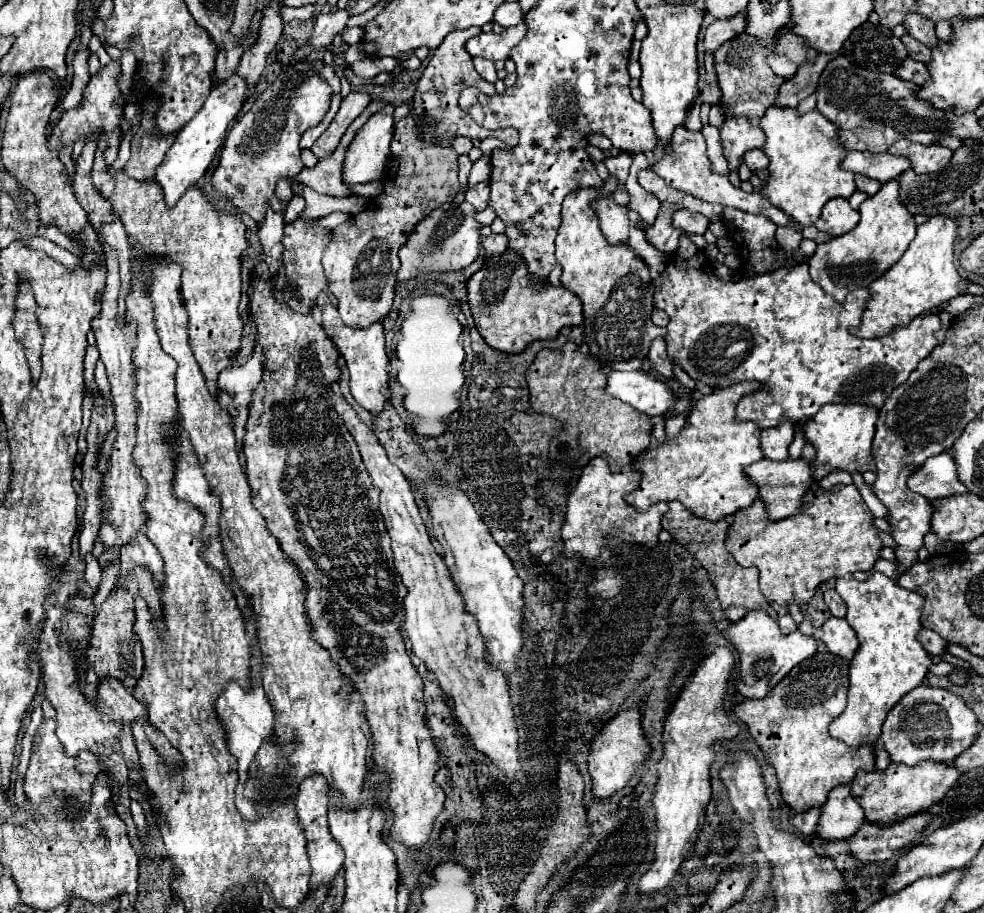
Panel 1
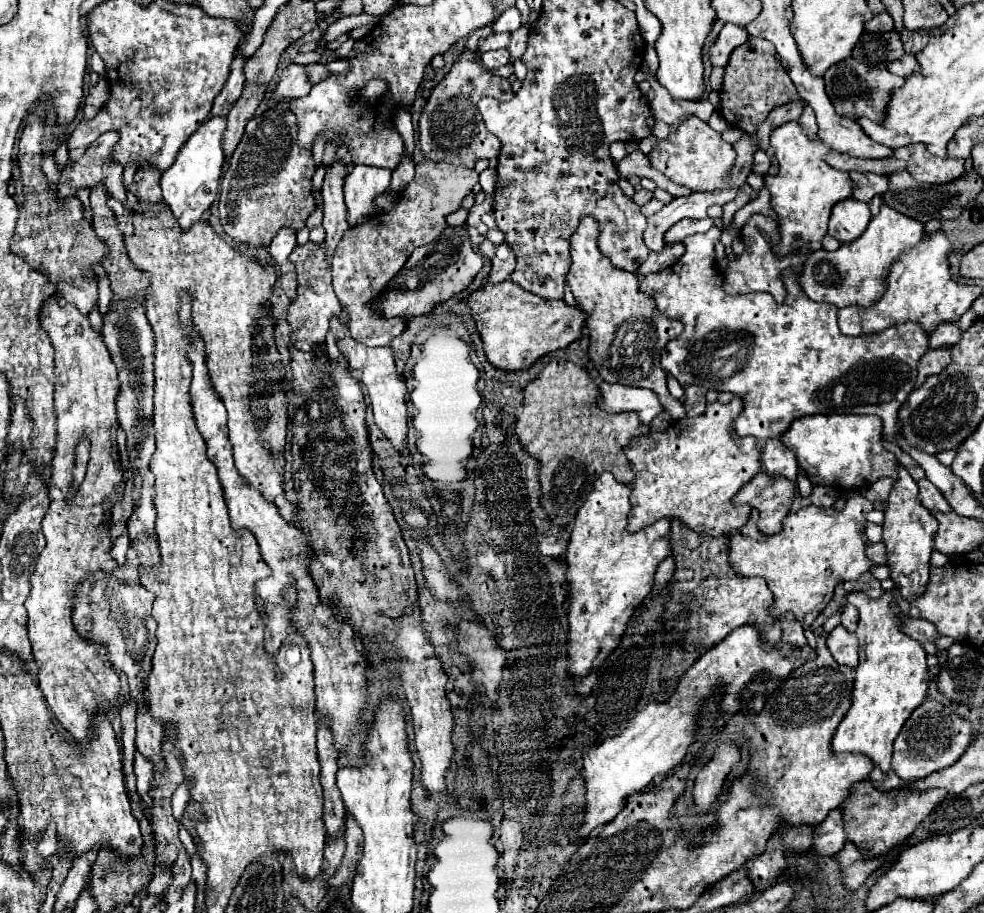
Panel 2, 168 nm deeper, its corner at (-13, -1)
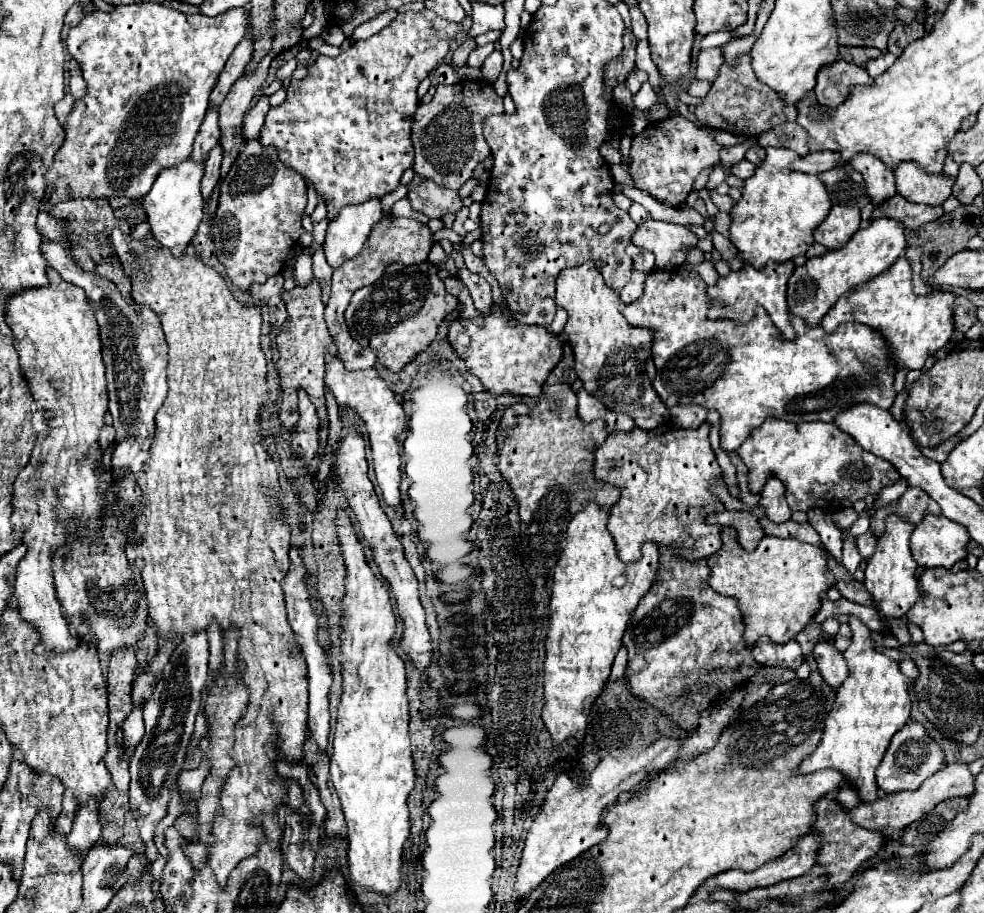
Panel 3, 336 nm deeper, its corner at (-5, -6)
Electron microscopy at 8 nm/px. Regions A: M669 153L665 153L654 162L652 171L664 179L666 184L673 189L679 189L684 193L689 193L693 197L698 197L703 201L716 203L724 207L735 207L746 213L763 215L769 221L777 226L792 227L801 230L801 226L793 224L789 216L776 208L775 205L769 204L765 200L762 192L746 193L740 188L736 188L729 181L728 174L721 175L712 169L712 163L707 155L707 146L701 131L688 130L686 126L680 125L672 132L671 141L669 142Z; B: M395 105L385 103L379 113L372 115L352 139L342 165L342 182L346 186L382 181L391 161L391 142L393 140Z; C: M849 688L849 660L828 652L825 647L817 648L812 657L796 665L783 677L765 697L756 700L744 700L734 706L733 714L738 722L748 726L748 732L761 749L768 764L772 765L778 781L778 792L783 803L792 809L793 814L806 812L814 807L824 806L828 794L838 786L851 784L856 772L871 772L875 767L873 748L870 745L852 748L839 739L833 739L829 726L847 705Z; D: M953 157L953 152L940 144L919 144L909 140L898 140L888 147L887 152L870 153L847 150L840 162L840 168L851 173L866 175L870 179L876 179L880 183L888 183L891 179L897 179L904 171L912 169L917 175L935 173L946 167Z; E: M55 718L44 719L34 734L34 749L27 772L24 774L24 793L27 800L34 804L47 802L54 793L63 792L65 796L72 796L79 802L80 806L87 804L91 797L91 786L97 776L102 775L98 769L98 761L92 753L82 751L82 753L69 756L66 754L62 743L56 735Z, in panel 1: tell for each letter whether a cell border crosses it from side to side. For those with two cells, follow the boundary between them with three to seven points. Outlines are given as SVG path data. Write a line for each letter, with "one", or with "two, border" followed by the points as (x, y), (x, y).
A: one
B: one
C: one
D: two, border (886, 152), (903, 156), (911, 167)
E: one

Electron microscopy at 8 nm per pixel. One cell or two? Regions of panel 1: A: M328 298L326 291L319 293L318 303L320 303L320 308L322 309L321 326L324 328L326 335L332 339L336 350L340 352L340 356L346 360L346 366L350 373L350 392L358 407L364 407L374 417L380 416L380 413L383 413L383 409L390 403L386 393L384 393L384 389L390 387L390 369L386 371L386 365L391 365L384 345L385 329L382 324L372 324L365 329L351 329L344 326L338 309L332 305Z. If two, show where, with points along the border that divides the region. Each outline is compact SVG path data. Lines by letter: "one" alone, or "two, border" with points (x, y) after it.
A: one

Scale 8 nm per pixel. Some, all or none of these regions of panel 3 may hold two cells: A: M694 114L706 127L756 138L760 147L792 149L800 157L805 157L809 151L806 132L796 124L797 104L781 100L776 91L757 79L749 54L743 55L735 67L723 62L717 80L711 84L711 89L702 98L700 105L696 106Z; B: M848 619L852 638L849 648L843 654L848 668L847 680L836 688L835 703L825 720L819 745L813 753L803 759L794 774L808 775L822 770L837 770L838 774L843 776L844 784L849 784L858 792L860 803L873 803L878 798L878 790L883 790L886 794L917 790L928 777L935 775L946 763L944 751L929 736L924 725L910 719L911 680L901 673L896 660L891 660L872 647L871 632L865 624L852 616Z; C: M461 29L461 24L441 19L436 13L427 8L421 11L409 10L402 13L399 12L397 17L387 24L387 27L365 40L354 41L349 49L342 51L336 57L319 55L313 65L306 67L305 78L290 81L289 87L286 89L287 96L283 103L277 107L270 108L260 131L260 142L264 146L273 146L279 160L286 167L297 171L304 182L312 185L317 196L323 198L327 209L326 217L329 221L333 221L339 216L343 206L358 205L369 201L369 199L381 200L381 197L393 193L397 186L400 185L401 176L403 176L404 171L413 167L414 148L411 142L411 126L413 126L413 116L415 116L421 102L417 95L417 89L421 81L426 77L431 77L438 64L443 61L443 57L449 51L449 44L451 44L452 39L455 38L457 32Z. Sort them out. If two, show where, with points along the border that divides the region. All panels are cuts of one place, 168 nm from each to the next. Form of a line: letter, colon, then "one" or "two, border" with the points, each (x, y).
A: two, border (795, 122), (788, 121), (782, 123), (760, 132), (755, 137)
B: two, border (910, 719), (890, 739), (888, 747), (876, 766), (874, 775), (878, 789)
C: one

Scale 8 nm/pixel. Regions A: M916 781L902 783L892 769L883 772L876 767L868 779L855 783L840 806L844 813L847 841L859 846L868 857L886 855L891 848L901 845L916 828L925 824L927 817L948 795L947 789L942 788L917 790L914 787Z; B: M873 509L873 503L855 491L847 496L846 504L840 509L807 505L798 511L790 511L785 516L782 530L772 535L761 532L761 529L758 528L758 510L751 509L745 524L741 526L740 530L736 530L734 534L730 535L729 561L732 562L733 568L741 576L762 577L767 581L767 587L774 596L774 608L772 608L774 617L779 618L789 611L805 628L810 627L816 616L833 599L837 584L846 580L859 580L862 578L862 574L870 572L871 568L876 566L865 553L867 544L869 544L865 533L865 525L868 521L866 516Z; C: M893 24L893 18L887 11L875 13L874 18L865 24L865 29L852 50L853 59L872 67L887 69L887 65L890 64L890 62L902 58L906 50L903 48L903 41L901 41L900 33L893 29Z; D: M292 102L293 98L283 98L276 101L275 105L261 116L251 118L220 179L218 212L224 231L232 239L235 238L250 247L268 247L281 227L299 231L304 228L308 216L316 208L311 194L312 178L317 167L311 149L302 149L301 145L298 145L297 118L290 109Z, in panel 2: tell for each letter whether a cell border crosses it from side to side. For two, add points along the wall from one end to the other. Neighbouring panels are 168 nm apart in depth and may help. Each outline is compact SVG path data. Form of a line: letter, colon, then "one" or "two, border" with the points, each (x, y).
A: two, border (867, 779), (880, 789), (892, 789), (902, 784)
B: one
C: two, border (894, 29), (884, 32), (864, 31)
D: one

